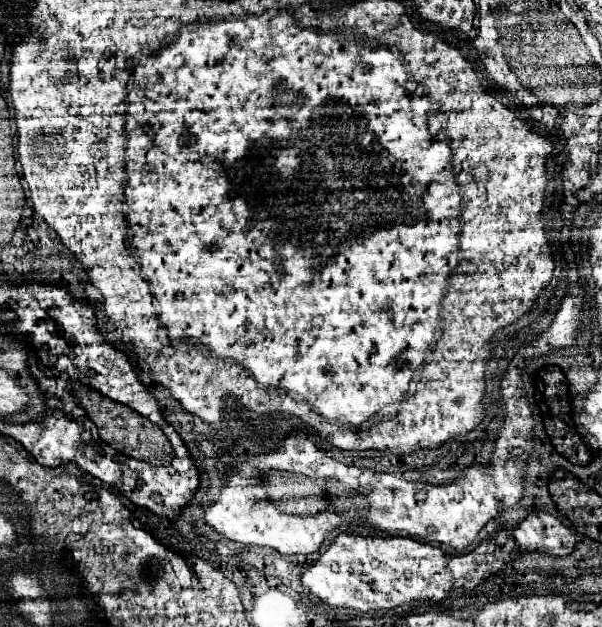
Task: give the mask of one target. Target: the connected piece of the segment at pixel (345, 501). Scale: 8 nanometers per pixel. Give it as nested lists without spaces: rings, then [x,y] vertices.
[[[566,295],[555,315],[555,323],[537,341],[543,343],[543,349],[533,349],[533,345],[521,348],[518,352],[520,359],[515,357],[503,375],[501,393],[507,415],[503,419],[503,429],[499,431],[491,465],[479,466],[474,462],[459,481],[427,487],[427,499],[417,501],[415,493],[419,489],[413,489],[413,483],[389,473],[343,465],[317,449],[313,441],[297,431],[273,451],[275,455],[263,455],[263,475],[255,469],[245,469],[227,479],[219,491],[217,503],[205,507],[205,521],[231,541],[271,547],[285,555],[309,555],[319,551],[329,531],[351,525],[355,519],[367,521],[367,527],[373,531],[407,531],[409,535],[437,541],[457,551],[467,549],[477,533],[501,511],[513,507],[525,491],[525,467],[533,451],[535,421],[531,419],[533,413],[525,399],[519,363],[552,350],[575,347],[583,323],[581,305],[581,297]]]

